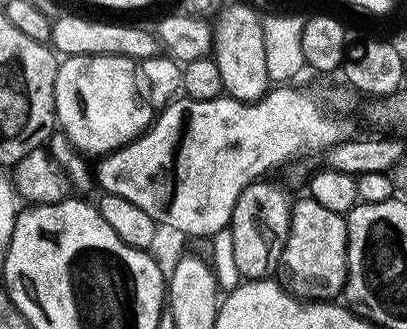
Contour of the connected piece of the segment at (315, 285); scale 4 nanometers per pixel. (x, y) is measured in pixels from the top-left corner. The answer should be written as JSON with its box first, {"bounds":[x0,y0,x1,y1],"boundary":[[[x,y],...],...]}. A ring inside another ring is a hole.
{"bounds":[282,196,349,300],"boundary":[[[304,196],[296,201],[291,208],[291,219],[287,237],[282,239],[283,266],[295,278],[307,282],[306,297],[317,300],[322,297],[322,290],[339,293],[345,280],[349,278],[349,262],[347,266],[347,254],[349,258],[349,246],[347,250],[346,219],[337,213],[329,212],[321,204],[317,204],[315,198]]]}

